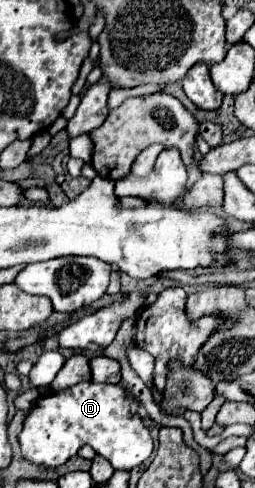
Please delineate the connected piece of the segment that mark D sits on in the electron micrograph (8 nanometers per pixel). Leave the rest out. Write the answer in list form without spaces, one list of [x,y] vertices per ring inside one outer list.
[[[80,383],[64,393],[50,393],[36,401],[36,407],[24,421],[18,435],[22,457],[44,467],[60,467],[78,453],[82,445],[90,445],[98,455],[106,457],[114,469],[126,469],[144,463],[152,453],[152,437],[138,415],[138,403],[120,385]]]

